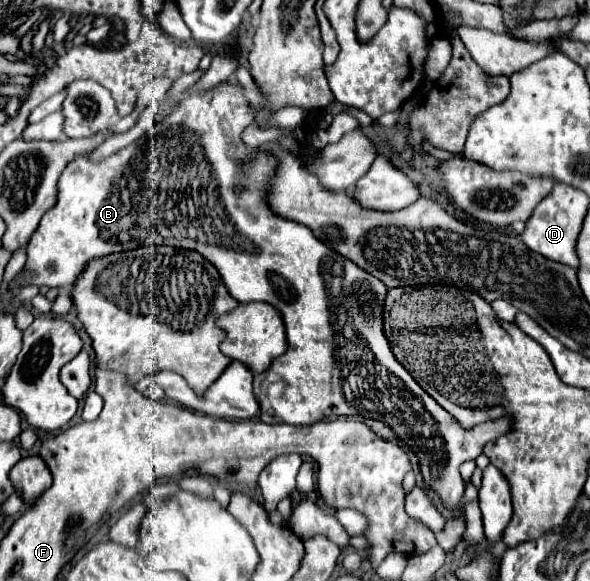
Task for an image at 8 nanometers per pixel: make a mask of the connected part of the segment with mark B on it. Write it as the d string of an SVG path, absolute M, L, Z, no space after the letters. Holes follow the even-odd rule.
M221 83L207 93L191 95L173 111L173 115L161 123L155 123L141 139L137 139L137 143L131 143L101 161L93 161L91 153L83 153L69 161L57 183L59 195L55 207L43 215L43 221L31 235L27 245L27 263L23 267L25 277L17 289L35 285L38 288L57 287L67 291L77 275L85 269L87 261L107 253L137 249L141 245L195 249L199 255L211 261L215 269L219 269L219 275L223 277L223 283L233 299L241 303L271 303L285 317L289 349L269 365L267 373L281 375L287 387L279 395L269 393L263 397L259 395L259 383L263 381L265 373L255 375L255 393L261 405L259 419L263 423L313 425L329 417L357 415L363 419L381 421L389 425L397 433L397 439L409 445L417 455L425 487L439 497L447 511L455 511L465 489L465 481L459 475L459 465L467 459L477 459L483 453L487 441L509 433L511 417L503 415L495 421L477 425L475 429L463 429L463 425L459 425L451 413L447 413L435 403L433 397L419 389L407 369L395 361L389 341L383 335L381 311L387 287L349 259L327 249L305 225L299 225L297 221L283 221L283 217L271 213L271 207L267 201L263 201L267 177L275 173L275 157L267 157L267 153L255 153L255 149L243 145L241 133L251 121L249 116L255 116L255 110L249 106L243 89L231 83ZM243 178L247 180L248 188L237 193L235 187Z

